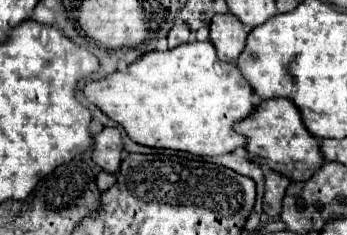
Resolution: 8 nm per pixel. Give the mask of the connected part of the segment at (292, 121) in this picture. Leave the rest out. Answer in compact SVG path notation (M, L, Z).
M272 98L258 102L248 118L234 124L234 130L246 138L244 148L252 162L266 164L270 170L280 172L290 180L308 180L324 162L318 140L302 126L300 112L292 100Z

